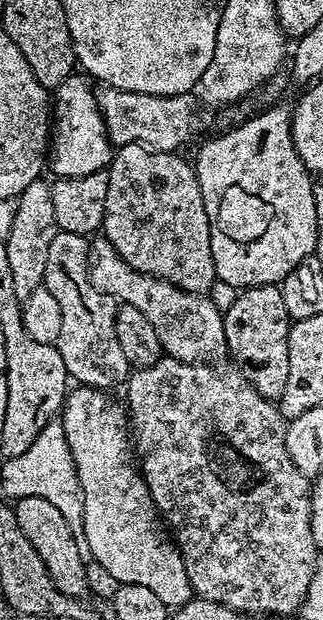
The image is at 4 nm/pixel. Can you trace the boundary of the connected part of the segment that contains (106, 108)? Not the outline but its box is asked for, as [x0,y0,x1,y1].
[96,85,201,152]

